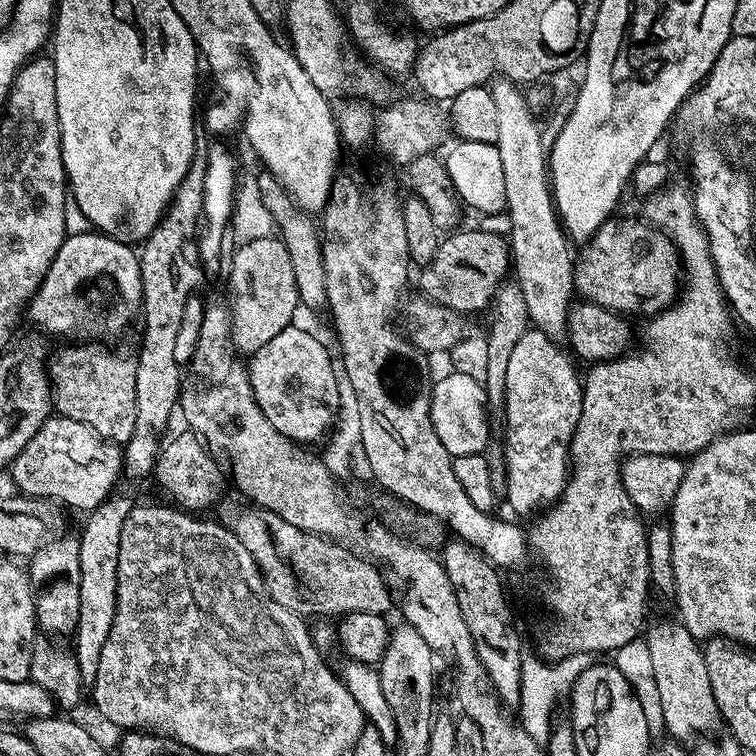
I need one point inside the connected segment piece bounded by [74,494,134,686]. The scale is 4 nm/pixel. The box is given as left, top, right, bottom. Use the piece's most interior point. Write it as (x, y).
(99, 544)

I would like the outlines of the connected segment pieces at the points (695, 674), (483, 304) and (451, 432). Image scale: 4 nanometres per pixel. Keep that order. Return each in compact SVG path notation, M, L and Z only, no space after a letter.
M682 626L676 628L652 628L646 632L654 677L658 682L659 697L667 735L676 742L688 742L699 732L712 732L721 727L720 711L714 702L714 690L710 690L710 674L704 661L701 645Z
M484 230L455 231L447 235L435 258L421 269L421 292L427 299L461 314L484 311L495 299L497 289L509 275L511 251L507 239Z
M456 371L440 377L433 383L433 399L431 402L431 421L434 423L435 433L446 446L447 452L453 457L467 454L482 454L490 436L488 424L487 392L483 383L469 375Z

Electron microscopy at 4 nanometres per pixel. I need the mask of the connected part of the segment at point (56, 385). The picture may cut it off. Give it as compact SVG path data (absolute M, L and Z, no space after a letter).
M76 346L80 348L68 348L65 352L60 352L56 356L56 361L50 364L50 387L54 393L54 408L59 415L74 418L74 422L82 422L90 425L99 436L105 440L110 440L114 444L125 445L128 439L134 434L134 422L136 421L136 363L135 359L128 356L119 356L116 352L111 352L108 346Z

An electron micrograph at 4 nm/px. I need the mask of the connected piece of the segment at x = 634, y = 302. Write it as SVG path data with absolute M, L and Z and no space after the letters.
M610 218L594 233L591 240L583 245L580 254L575 257L575 291L587 303L609 308L611 312L645 312L651 318L664 311L678 296L678 253L676 245L647 223L635 224L632 220Z

